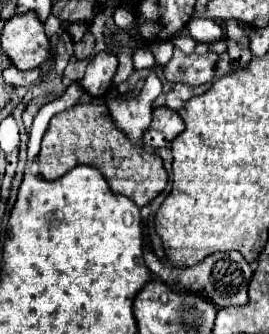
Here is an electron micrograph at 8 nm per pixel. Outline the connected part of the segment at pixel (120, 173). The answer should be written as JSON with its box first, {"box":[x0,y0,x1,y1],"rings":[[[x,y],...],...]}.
{"box":[38,103,168,207],"rings":[[[78,103],[52,117],[42,139],[38,165],[42,177],[48,181],[62,177],[74,165],[92,165],[100,169],[114,193],[130,197],[138,207],[144,207],[158,193],[162,193],[168,181],[162,159],[156,153],[146,151],[142,145],[134,145],[112,121],[108,105],[94,103]]]}

